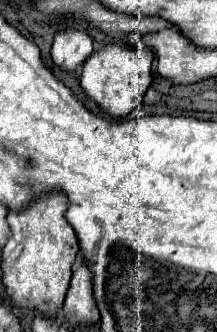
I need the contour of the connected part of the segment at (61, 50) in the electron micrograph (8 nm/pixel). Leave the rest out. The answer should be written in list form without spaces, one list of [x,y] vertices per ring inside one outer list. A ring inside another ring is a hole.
[[[62,30],[54,36],[52,58],[64,70],[78,68],[92,54],[92,38],[86,30]]]

